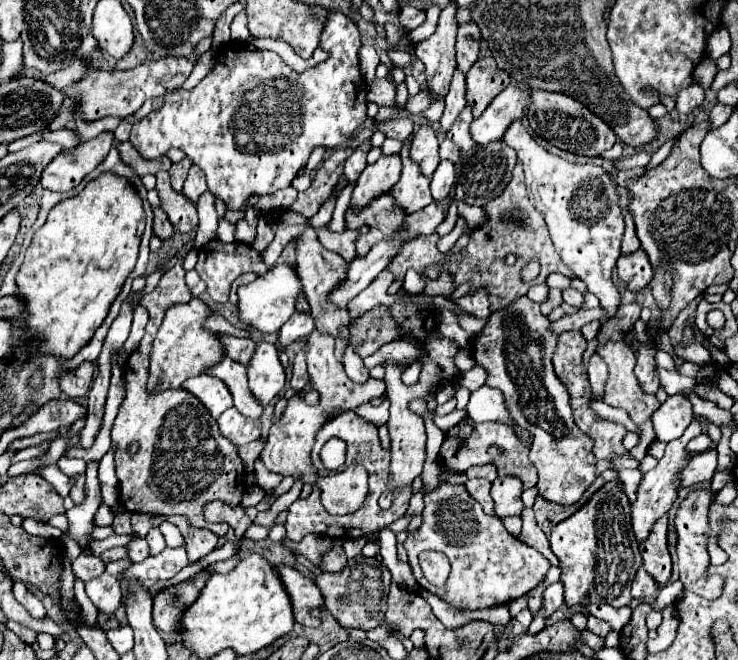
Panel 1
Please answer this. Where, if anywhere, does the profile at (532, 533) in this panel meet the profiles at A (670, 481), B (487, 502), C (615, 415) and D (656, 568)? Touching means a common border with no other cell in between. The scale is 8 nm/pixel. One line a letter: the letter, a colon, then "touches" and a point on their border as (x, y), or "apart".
A: apart
B: apart
C: apart
D: apart

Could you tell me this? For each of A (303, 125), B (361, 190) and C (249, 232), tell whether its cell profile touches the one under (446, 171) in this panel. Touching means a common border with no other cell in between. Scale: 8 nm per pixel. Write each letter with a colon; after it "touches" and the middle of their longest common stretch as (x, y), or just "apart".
A: apart
B: apart
C: apart

